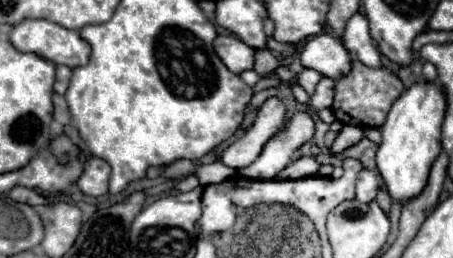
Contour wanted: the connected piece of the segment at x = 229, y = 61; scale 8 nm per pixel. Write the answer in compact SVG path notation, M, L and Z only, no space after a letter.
M216 36L214 52L218 52L218 58L234 74L254 68L254 50L240 42L236 36Z

